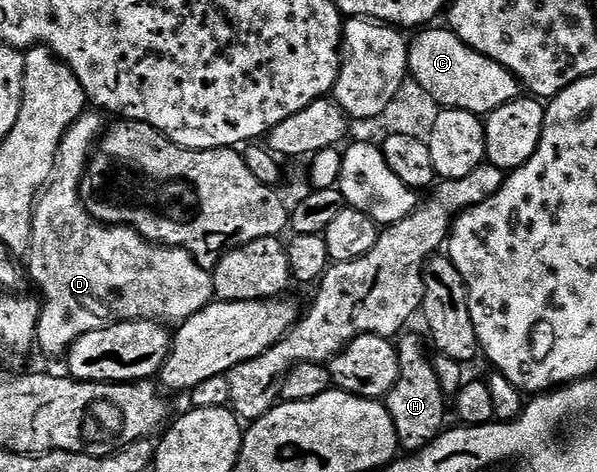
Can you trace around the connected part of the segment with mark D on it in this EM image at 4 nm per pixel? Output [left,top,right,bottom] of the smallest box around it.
[25,110,215,357]

